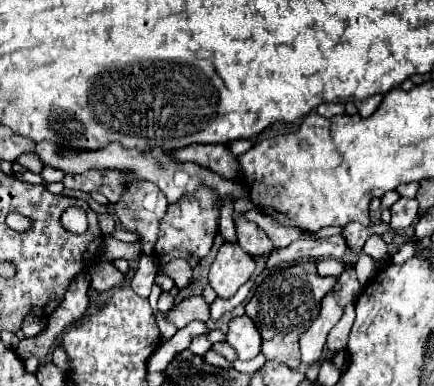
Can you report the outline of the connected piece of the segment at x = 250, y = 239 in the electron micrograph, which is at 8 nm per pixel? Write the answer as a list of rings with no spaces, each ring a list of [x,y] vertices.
[[[239,217],[235,221],[237,227],[237,243],[253,257],[265,257],[273,251],[271,239],[259,229],[253,221],[247,221],[245,217]]]

